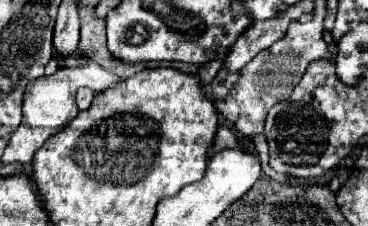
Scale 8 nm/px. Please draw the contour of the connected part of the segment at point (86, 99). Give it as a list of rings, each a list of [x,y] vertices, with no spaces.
[[[86,87],[78,89],[78,95],[76,95],[78,109],[88,109],[90,103],[92,103],[92,99],[94,99],[94,91],[92,89],[86,89]]]

